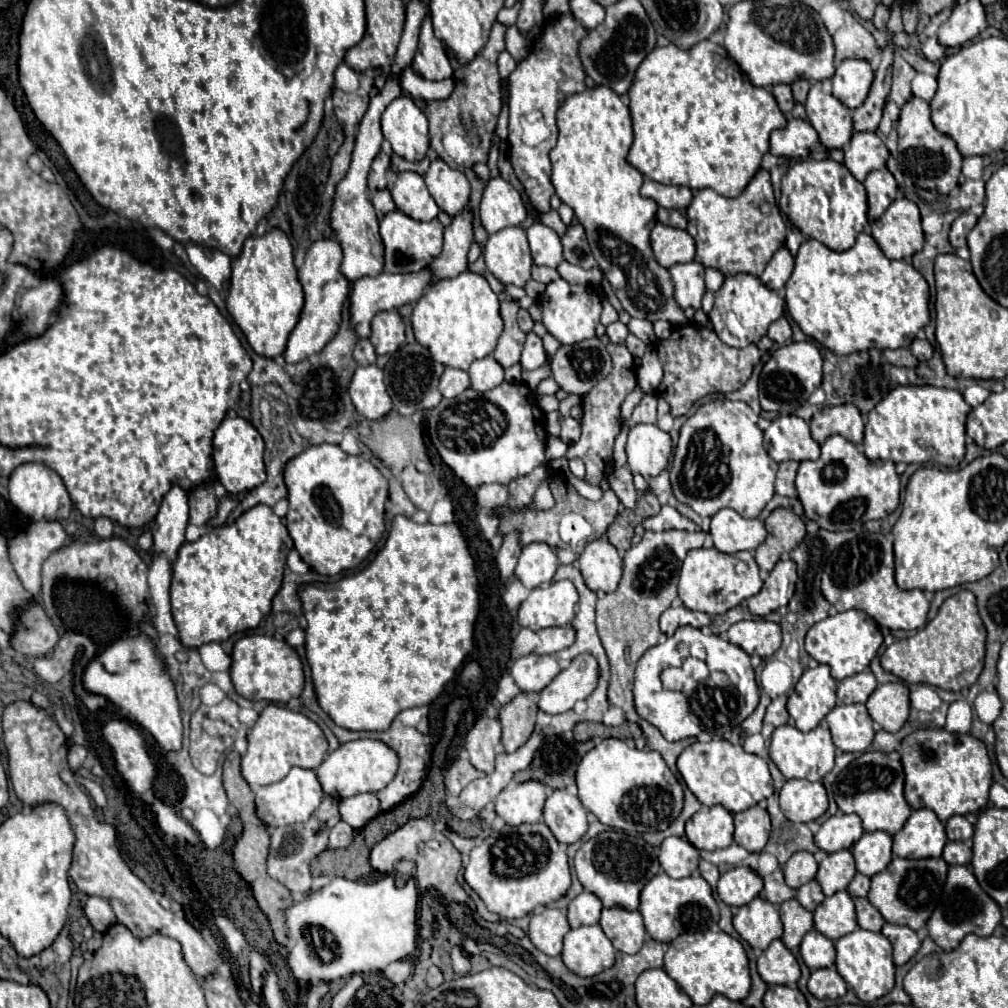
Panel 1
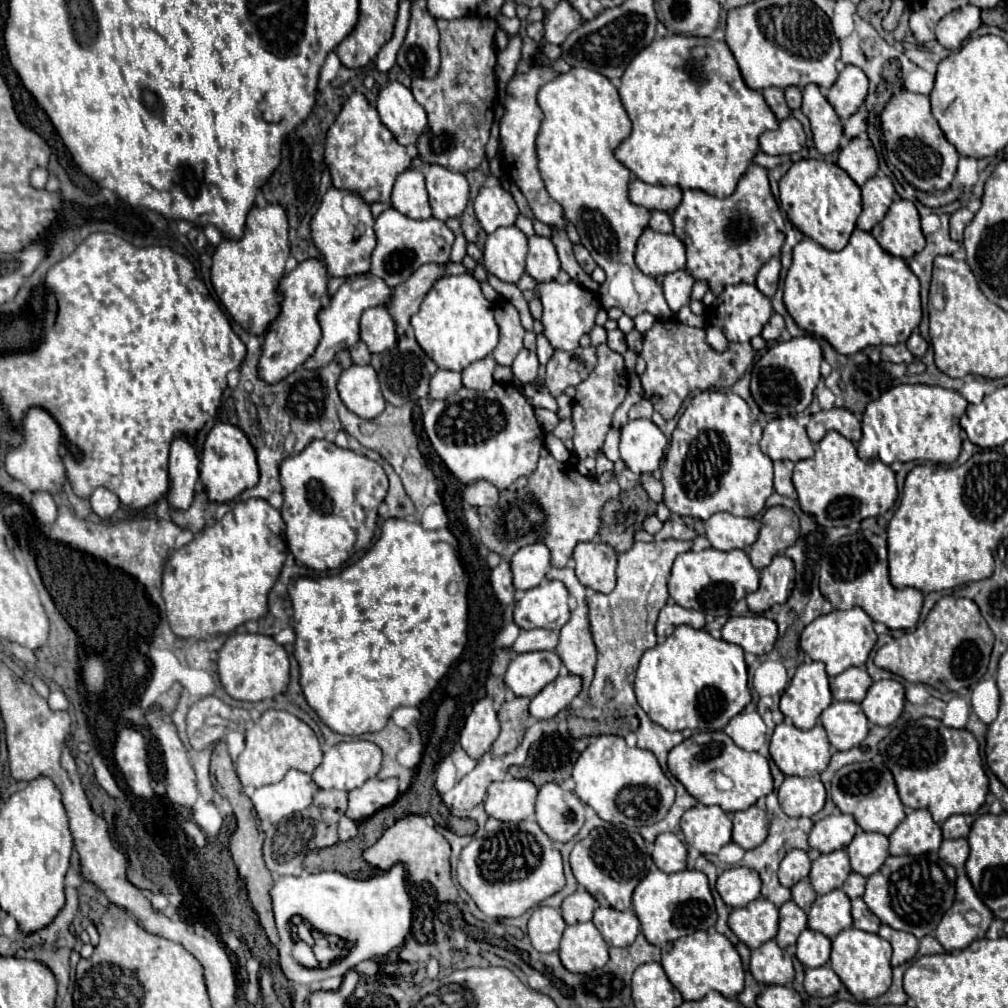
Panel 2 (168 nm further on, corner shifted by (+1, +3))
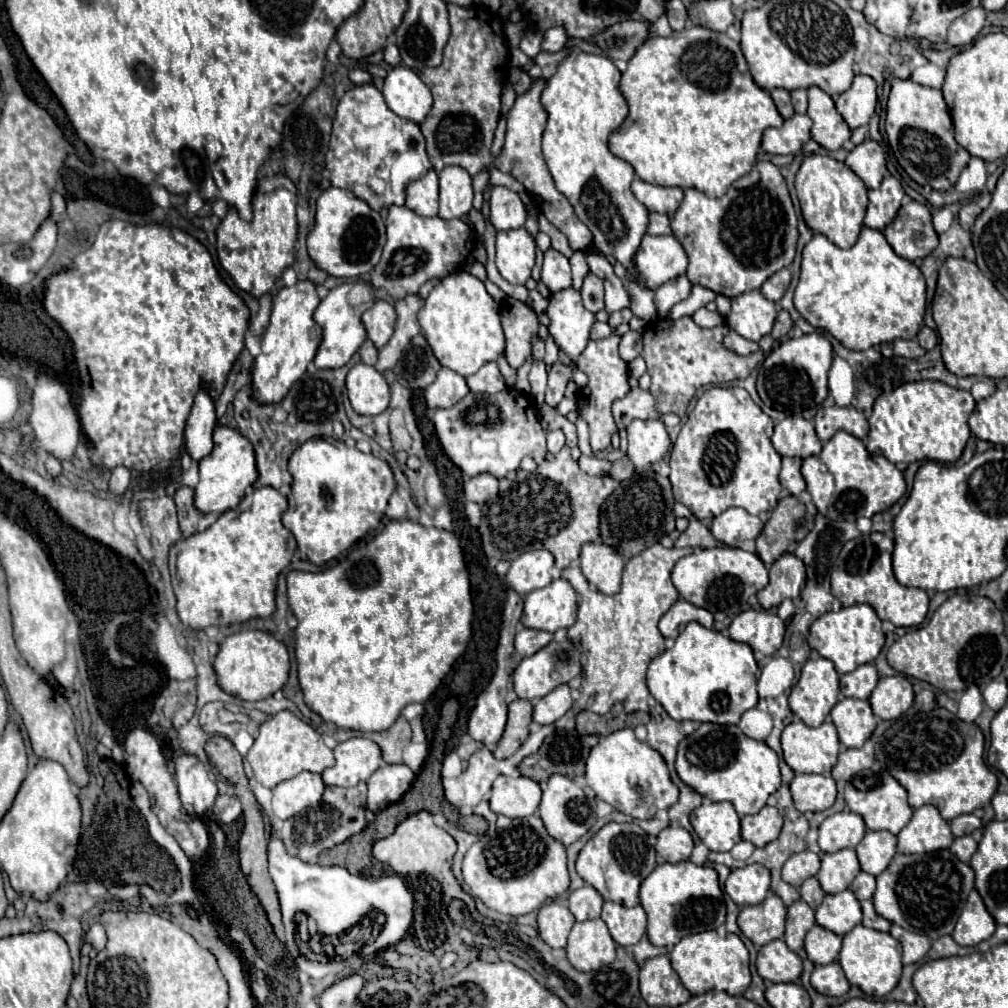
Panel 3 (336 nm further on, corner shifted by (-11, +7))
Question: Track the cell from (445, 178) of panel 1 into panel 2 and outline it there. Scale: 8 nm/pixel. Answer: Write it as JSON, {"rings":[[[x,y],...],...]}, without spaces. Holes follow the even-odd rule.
{"rings":[[[439,164],[425,166],[423,176],[427,180],[433,216],[439,220],[461,216],[469,200],[467,178],[461,172],[453,172]]]}

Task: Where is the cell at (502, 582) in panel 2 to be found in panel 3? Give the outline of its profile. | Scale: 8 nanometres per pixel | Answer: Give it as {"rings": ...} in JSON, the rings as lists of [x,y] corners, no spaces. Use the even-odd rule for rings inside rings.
{"rings":[[[509,590],[509,596],[505,600],[505,610],[503,610],[503,618],[501,618],[501,632],[499,632],[499,644],[497,644],[497,668],[495,668],[495,674],[491,678],[491,682],[487,684],[487,688],[477,696],[477,704],[469,716],[469,724],[467,724],[467,730],[471,734],[473,740],[485,744],[487,748],[493,748],[503,730],[505,730],[505,722],[507,722],[507,702],[503,698],[503,688],[507,686],[507,680],[509,680],[509,674],[515,670],[517,662],[511,658],[513,656],[513,636],[515,636],[515,626],[519,622],[523,614],[523,596],[519,596],[515,590]]]}

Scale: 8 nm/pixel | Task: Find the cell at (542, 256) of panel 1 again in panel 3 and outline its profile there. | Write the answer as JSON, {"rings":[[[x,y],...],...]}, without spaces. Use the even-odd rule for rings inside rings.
{"rings":[[[553,248],[545,252],[545,260],[543,260],[543,270],[541,270],[541,282],[551,290],[565,290],[571,286],[571,268],[569,268],[569,260],[555,252]]]}

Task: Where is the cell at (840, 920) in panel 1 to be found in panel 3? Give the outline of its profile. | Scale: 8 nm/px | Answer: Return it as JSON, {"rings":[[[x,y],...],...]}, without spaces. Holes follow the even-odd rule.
{"rings":[[[851,890],[837,894],[827,894],[821,906],[815,910],[815,920],[819,926],[845,936],[853,926],[861,924],[861,906]]]}

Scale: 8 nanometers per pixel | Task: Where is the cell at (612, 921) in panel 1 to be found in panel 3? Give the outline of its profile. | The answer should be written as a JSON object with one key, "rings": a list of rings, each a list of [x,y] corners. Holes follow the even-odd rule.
{"rings":[[[605,902],[601,920],[607,924],[613,940],[619,946],[637,944],[647,928],[647,914],[641,906],[627,908],[615,902]]]}

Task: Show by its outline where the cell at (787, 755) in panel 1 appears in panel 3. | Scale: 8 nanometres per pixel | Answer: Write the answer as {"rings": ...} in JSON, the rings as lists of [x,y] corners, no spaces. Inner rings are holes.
{"rings":[[[795,720],[785,726],[781,734],[781,748],[785,762],[793,772],[825,776],[837,762],[839,738],[829,720],[817,728],[809,728],[801,720]]]}

